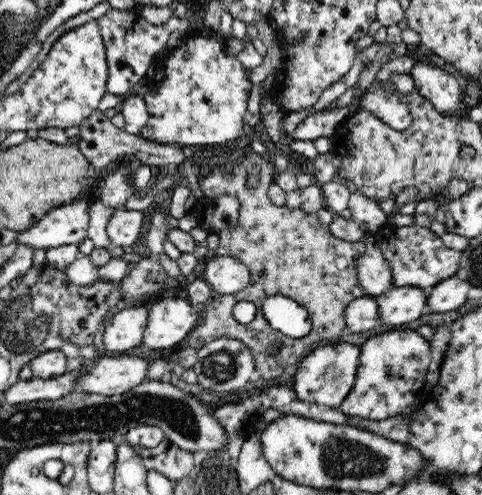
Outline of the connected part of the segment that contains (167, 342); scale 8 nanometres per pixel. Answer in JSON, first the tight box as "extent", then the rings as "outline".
{"extent":[142,298,199,350],"outline":[[[182,298],[156,302],[148,308],[142,348],[162,350],[184,345],[188,333],[199,321],[198,311]]]}

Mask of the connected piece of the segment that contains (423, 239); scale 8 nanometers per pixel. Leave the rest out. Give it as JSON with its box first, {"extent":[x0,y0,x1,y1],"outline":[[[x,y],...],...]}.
{"extent":[376,226,460,290],"outline":[[[382,226],[376,233],[384,256],[392,265],[392,286],[418,286],[429,290],[435,284],[457,274],[460,268],[460,251],[448,248],[442,238],[437,236],[430,227],[412,226]]]}

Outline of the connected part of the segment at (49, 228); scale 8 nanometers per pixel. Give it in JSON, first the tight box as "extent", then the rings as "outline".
{"extent":[17,198,89,249],"outline":[[[84,198],[52,209],[30,230],[18,233],[17,242],[34,249],[78,245],[88,237],[89,206]]]}

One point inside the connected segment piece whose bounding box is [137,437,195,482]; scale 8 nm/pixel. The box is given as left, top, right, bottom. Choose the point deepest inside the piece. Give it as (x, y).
(166, 458)

